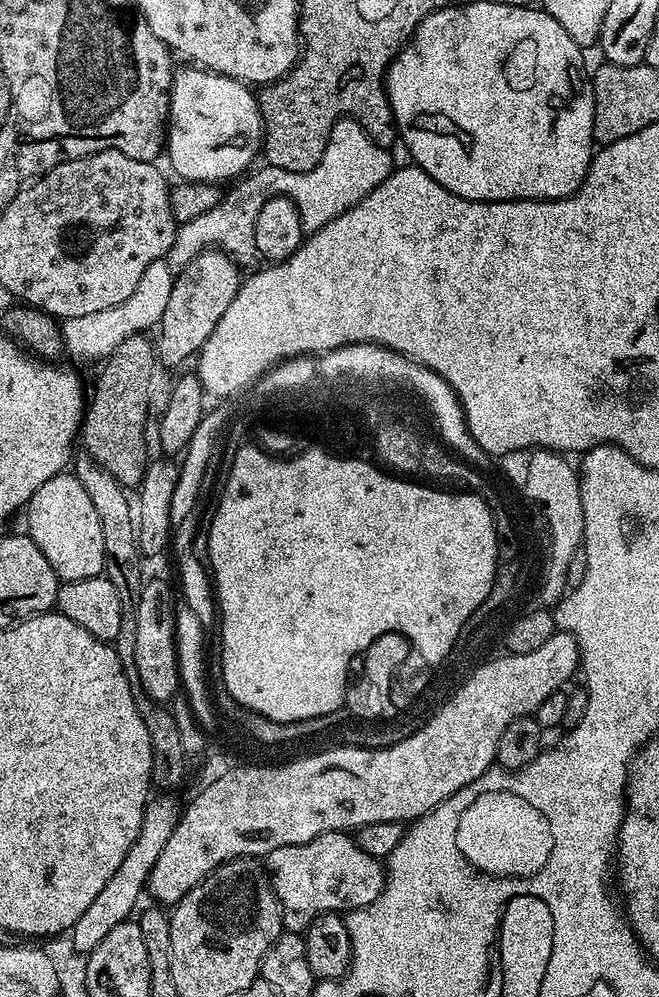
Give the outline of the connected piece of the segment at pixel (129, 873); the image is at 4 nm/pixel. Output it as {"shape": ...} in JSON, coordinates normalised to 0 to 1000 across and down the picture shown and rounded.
{"shape":[[[243,796],[243,799],[226,801],[225,809],[219,812],[219,823],[209,832],[209,841],[203,841],[203,849],[191,853],[191,861],[179,868],[179,873],[173,873],[173,878],[167,880],[167,885],[155,889],[155,894],[137,905],[137,909],[124,916],[124,921],[106,933],[109,947],[123,957],[132,957],[179,929],[179,925],[196,922],[208,914],[206,906],[222,895],[222,888],[228,881],[228,873],[234,873],[234,865],[240,865],[240,857],[246,857],[246,852],[252,850],[252,845],[258,845],[258,837],[264,837],[264,828],[273,822],[276,813],[275,807],[267,807],[267,802],[261,796]]]}

